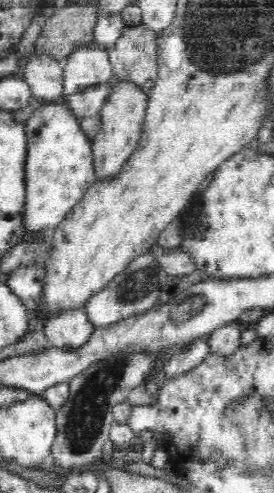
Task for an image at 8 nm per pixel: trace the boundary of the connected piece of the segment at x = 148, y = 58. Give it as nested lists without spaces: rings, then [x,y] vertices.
[[[147,26],[125,27],[108,50],[113,77],[134,84],[146,95],[158,78],[158,34]]]

